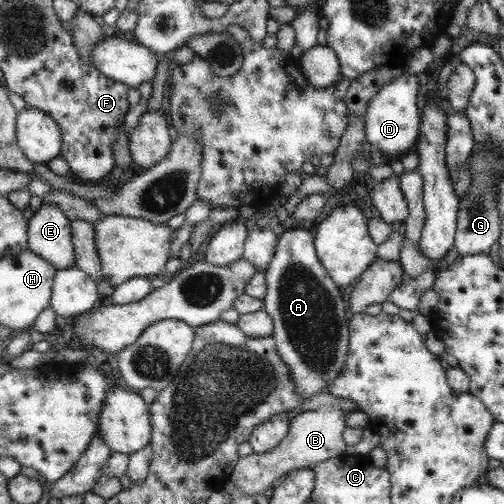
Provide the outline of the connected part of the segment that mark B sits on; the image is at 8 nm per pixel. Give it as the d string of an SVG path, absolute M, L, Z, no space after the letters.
M321 405L321 407L317 407L316 409L299 413L292 419L290 433L287 435L287 438L283 440L275 450L271 450L271 452L267 452L267 454L253 452L251 455L241 457L237 466L235 466L235 470L233 470L233 474L231 474L230 480L233 481L243 493L249 495L269 494L273 486L275 486L275 481L279 481L281 477L289 475L291 471L303 469L303 467L313 468L319 463L342 455L347 452L347 444L344 439L347 427L347 416L349 416L353 410L359 410L359 408L345 409L336 405Z

